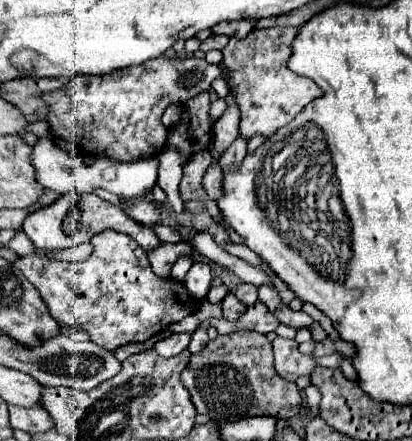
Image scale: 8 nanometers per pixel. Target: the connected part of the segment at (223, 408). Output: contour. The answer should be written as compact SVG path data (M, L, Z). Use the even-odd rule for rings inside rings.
M233 332L229 336L217 336L201 352L191 354L187 368L181 374L183 384L187 386L191 400L199 414L209 414L217 422L233 422L249 416L273 416L289 420L301 410L301 392L297 384L287 382L275 374L273 368L273 348L271 342L259 332Z

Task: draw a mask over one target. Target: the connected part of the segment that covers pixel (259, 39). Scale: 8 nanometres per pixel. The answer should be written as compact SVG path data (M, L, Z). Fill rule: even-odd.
M255 28L247 38L231 38L223 48L223 62L231 72L231 86L241 110L241 136L251 138L263 134L269 138L277 128L291 122L309 102L323 96L321 88L305 76L289 70L287 58L291 56L291 42L299 28Z

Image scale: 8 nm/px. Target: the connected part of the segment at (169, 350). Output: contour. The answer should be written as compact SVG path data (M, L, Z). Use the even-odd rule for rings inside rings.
M181 332L181 334L171 334L165 340L159 340L153 348L157 350L159 356L169 358L169 356L177 356L179 352L183 352L189 346L191 340L191 332Z

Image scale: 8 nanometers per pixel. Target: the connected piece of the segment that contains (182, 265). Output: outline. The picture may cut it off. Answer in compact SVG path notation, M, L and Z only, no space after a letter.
M180 257L171 270L171 278L178 281L183 281L192 264L193 260L191 257Z

